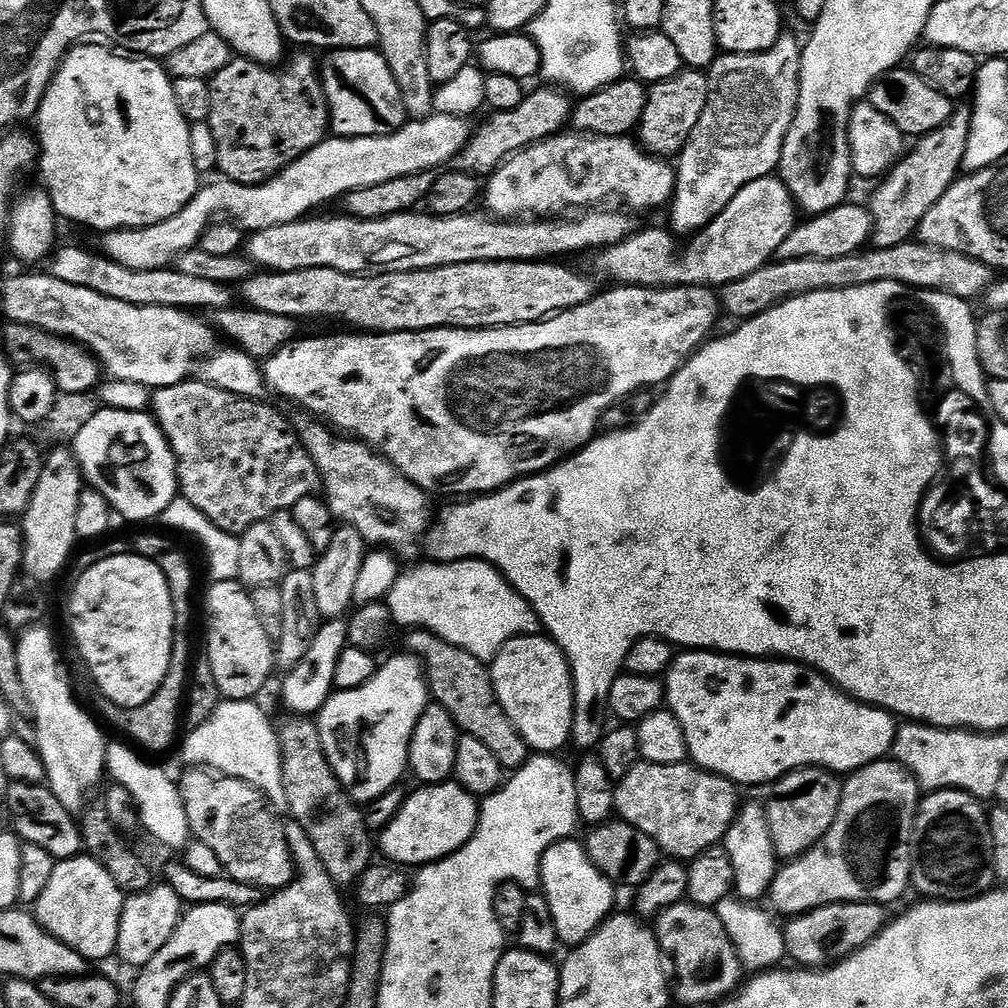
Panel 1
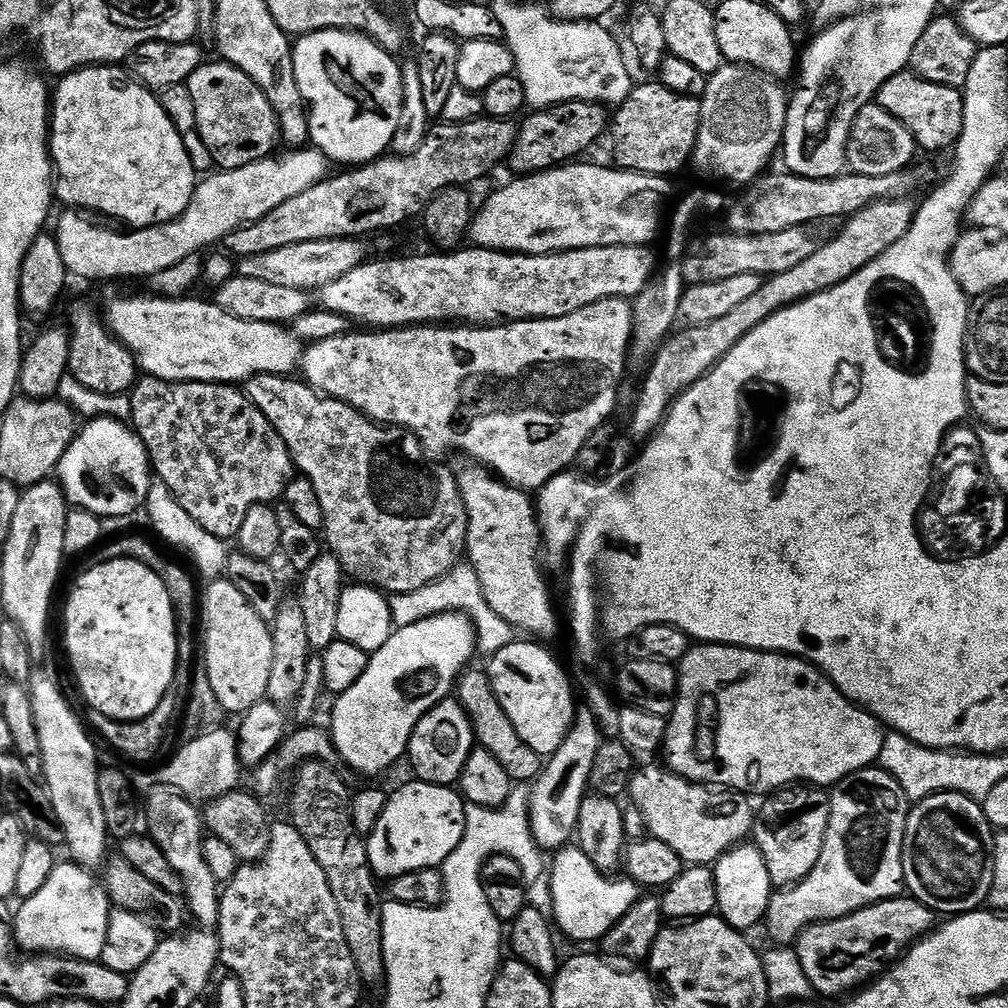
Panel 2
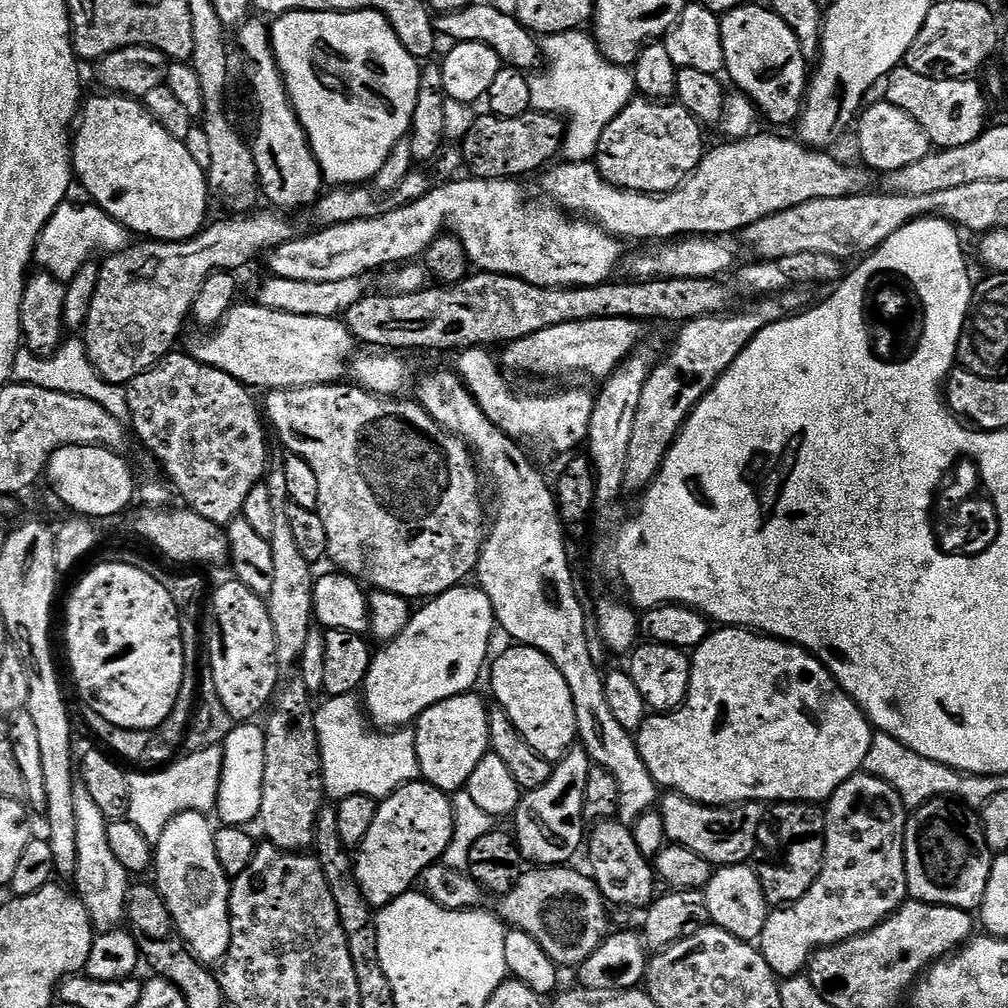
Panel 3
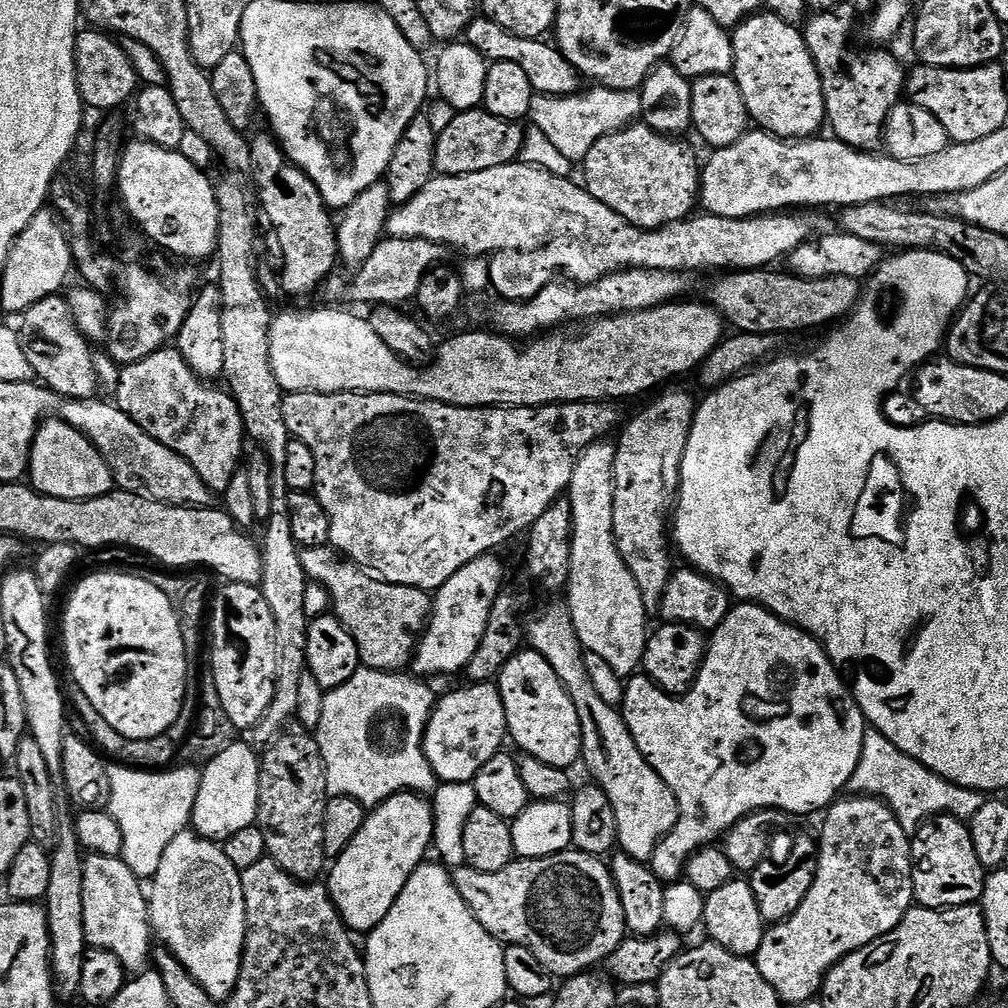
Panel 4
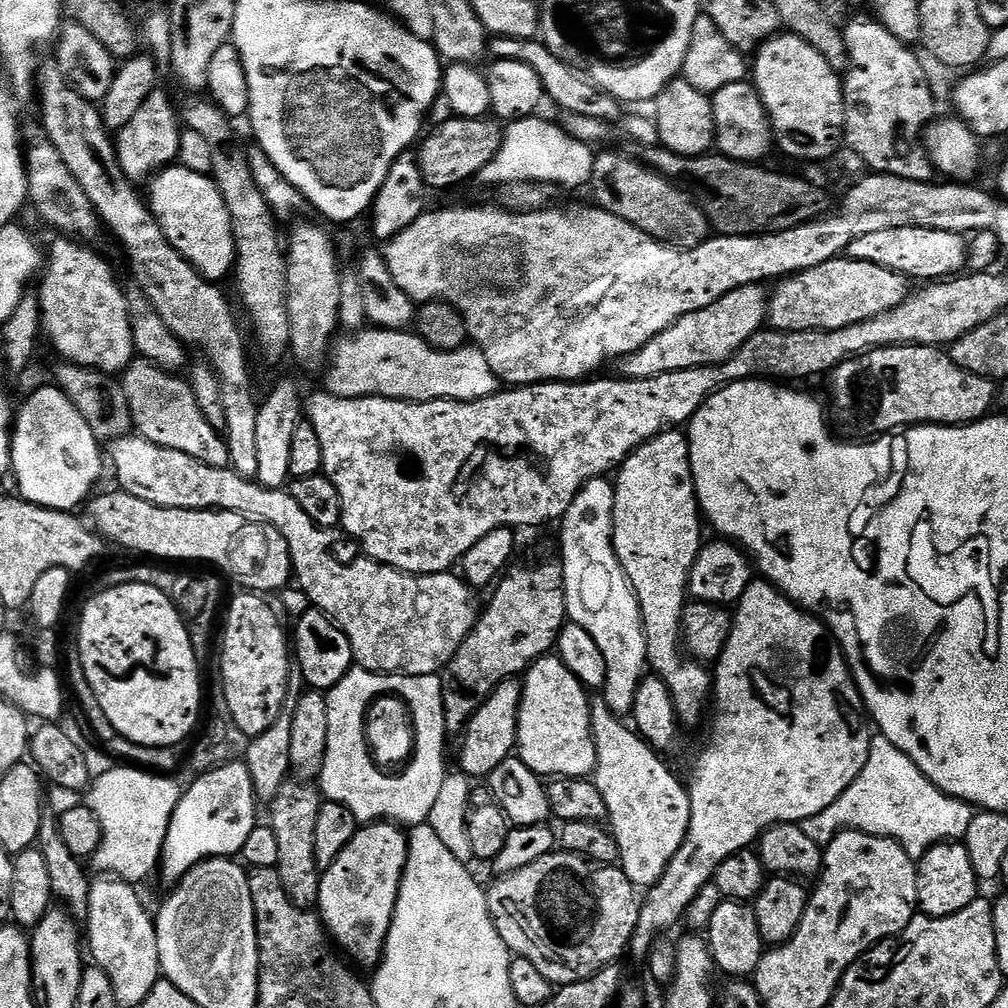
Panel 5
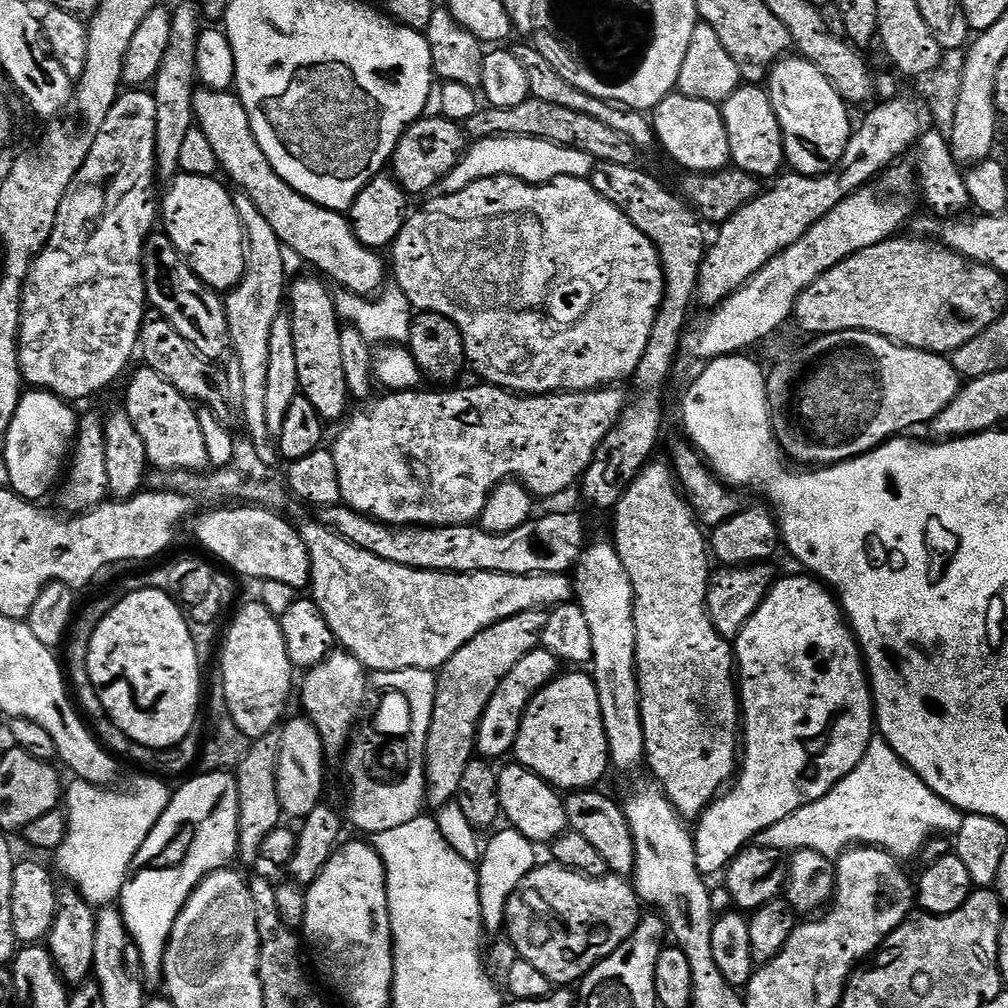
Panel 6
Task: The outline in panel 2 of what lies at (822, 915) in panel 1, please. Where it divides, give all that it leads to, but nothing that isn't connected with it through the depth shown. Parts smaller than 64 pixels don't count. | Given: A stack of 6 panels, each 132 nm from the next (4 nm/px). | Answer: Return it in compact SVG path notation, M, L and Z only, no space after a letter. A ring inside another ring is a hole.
M901 894L892 900L883 900L866 906L862 910L852 912L849 916L827 920L821 924L811 924L800 935L794 947L798 954L798 962L802 962L802 970L806 970L806 978L810 978L813 993L817 997L840 996L839 998L844 998L883 976L916 941L923 940L937 927L937 924L937 913L927 908L921 900L908 894Z

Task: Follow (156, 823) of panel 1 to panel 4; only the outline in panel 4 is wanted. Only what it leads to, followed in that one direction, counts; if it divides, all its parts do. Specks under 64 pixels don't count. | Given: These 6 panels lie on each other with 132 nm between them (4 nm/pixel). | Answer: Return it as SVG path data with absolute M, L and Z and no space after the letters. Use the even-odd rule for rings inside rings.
M185 830L178 834L178 838L174 838L174 842L170 842L170 846L166 846L166 854L162 854L162 866L158 866L154 883L156 885L153 886L152 892L150 888L148 915L152 921L153 933L158 937L159 943L176 955L178 962L182 962L182 966L186 966L186 970L194 978L194 982L198 982L198 986L202 986L202 990L206 990L206 994L210 994L210 998L214 998L218 1002L227 1001L238 982L238 974L240 973L242 958L244 957L244 939L248 929L248 923L246 922L246 898L242 894L240 872L234 866L230 866L230 858L226 858L224 849L219 843L206 840L204 837L196 835L195 831Z

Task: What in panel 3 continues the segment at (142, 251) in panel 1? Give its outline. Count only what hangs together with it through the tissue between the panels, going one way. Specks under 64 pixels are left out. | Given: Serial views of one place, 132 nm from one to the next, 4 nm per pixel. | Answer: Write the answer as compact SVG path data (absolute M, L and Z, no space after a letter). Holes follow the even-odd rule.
M65 202L54 210L54 214L41 230L36 239L34 264L37 269L50 273L54 278L65 282L74 278L84 264L93 259L95 252L111 254L127 248L130 243L130 233L118 221L113 220L95 203L72 204Z

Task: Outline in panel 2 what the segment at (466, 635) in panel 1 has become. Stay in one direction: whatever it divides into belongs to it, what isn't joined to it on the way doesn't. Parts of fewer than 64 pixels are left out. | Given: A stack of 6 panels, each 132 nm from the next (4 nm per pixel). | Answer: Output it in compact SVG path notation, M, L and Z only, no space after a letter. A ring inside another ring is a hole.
M466 562L453 565L451 571L442 579L420 587L416 591L395 593L389 601L393 625L399 628L413 625L414 622L422 621L426 617L450 612L467 616L476 630L477 651L481 655L484 653L485 656L491 656L512 644L516 638L515 629L511 628L504 619L498 618L494 610L490 610L485 595L482 594L478 576L474 573L472 566Z

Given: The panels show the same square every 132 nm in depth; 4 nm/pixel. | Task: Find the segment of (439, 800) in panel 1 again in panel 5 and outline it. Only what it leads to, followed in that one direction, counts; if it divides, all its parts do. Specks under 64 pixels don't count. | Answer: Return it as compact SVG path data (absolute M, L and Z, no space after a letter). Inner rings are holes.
M368 822L357 827L354 838L344 847L342 854L338 854L331 866L323 869L318 915L335 947L349 961L357 960L369 970L375 969L383 957L407 857L408 837L401 825Z

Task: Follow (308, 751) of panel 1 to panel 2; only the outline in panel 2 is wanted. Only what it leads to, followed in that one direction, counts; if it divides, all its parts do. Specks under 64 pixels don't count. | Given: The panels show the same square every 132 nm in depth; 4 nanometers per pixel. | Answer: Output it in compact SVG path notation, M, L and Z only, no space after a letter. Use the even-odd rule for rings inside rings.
M304 760L299 765L300 768L296 772L296 781L292 784L292 801L289 802L288 808L292 811L290 816L290 823L298 830L298 834L302 834L302 838L306 842L306 846L310 846L310 854L314 854L314 858L318 858L318 866L322 866L322 870L326 870L326 882L330 882L330 891L334 893L334 902L338 906L338 914L342 918L342 934L346 934L346 942L350 945L350 954L354 958L354 962L358 966L358 974L360 975L361 985L365 989L368 988L380 988L383 989L386 984L387 978L387 966L386 958L383 952L382 942L382 899L380 900L380 892L376 889L376 883L378 883L378 877L375 872L372 871L370 862L368 861L368 845L365 837L358 834L358 830L354 828L354 818L352 817L352 797L353 793L348 792L348 788L344 785L344 780L338 773L332 769L331 763L322 760Z

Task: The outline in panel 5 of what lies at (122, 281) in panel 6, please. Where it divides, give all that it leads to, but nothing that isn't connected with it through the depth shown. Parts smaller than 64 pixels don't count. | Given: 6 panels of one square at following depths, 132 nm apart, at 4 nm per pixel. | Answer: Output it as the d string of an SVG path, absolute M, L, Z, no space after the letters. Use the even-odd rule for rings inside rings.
M157 90L142 102L138 114L134 114L131 122L121 132L115 133L114 143L116 157L120 160L122 170L129 180L147 181L153 174L169 167L180 155L180 133L182 131L178 112L172 109L172 100L163 90ZM56 238L52 244L52 253L46 256L46 267L39 281L38 295L42 322L40 323L46 340L52 343L54 351L61 361L77 364L83 368L95 368L97 372L109 374L123 373L137 355L132 337L133 325L128 317L128 298L123 287L116 285L116 276L112 268L95 252L95 247L72 238Z

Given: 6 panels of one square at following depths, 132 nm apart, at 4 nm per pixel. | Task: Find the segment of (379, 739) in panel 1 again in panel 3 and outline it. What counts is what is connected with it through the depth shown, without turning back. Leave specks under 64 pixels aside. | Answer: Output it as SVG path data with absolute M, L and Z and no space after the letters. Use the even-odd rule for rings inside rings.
M457 586L455 588L451 588L449 592L444 592L440 596L431 597L427 603L420 606L425 606L425 608L417 607L415 611L413 611L411 620L408 621L407 626L405 626L402 630L402 634L398 634L393 640L387 641L387 643L381 647L384 649L382 649L381 652L377 651L375 655L373 655L372 665L370 666L370 670L366 674L366 678L364 679L364 683L362 685L362 693L364 692L364 696L362 695L362 704L366 709L366 715L369 721L371 721L377 729L395 730L411 725L413 722L419 720L420 715L430 706L434 706L438 702L442 702L451 696L463 696L471 693L473 689L475 689L472 687L474 687L480 680L480 667L483 666L484 659L486 659L485 664L489 659L488 647L492 644L492 628L495 629L497 627L497 622L496 615L492 613L490 598L486 598L486 594L479 586L471 586L472 588L468 587L469 586Z

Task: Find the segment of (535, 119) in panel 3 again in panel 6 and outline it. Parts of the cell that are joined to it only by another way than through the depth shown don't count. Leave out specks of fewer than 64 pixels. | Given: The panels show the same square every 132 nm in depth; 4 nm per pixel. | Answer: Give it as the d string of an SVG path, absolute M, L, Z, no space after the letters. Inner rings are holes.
M442 115L421 118L404 133L391 158L390 168L394 179L409 197L420 196L447 178L464 159L469 144L469 137L459 123L445 119Z

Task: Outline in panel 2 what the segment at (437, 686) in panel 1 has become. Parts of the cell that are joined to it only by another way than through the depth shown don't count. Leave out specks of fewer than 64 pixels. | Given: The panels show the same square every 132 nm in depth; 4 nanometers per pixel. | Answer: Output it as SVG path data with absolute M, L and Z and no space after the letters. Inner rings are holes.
M472 671L461 672L460 679L456 681L454 696L463 706L465 714L468 715L472 730L476 734L476 744L490 754L494 754L494 758L498 758L502 770L506 770L506 774L510 774L513 782L535 781L546 767L545 757L530 750L530 746L526 746L526 742L522 742L518 730L514 730L514 722L510 722L510 718L506 718L506 710L502 710L502 702L498 702L498 698L494 694L494 686L490 682L487 671Z

